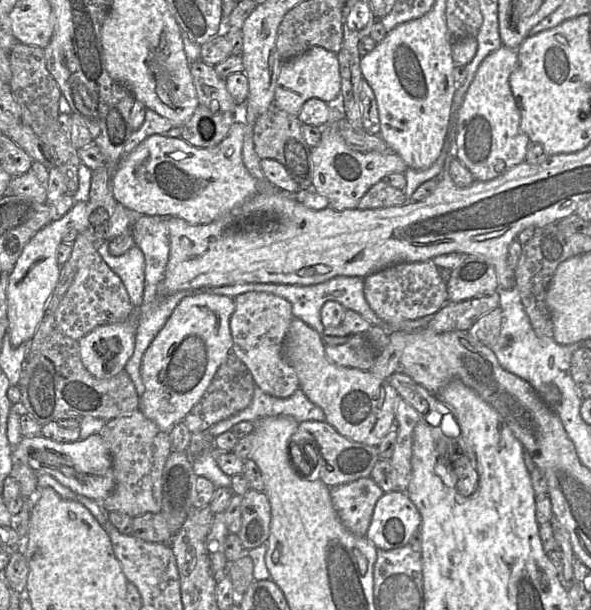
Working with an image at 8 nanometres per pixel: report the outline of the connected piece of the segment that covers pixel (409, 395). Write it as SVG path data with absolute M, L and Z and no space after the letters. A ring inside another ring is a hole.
M396 371L386 380L402 399L421 414L421 418L425 419L425 415L433 410L438 411L442 416L451 413L451 410L435 395L429 393L402 371Z

